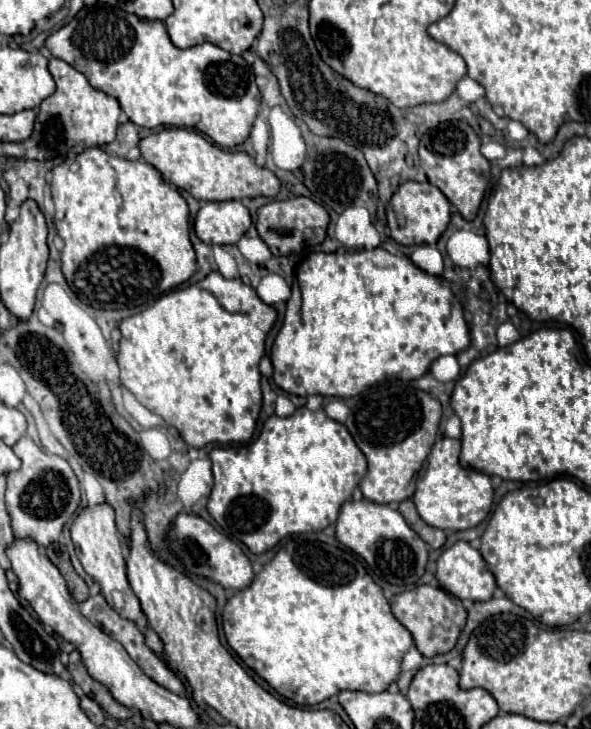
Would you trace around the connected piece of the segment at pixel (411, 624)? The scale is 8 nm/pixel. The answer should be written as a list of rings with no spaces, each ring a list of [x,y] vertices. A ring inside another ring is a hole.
[[[428,584],[396,594],[392,600],[392,614],[398,618],[398,622],[402,622],[402,626],[410,630],[416,648],[428,658],[450,652],[466,624],[466,608],[462,606],[462,602],[452,594],[448,594],[446,590],[432,588]]]

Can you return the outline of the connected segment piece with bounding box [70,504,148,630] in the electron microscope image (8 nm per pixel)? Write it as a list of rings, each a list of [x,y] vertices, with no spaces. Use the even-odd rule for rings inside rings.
[[[100,504],[96,508],[84,508],[78,518],[74,520],[72,528],[72,540],[76,546],[76,554],[80,564],[84,566],[86,574],[92,576],[100,588],[102,588],[102,596],[106,598],[106,602],[126,620],[136,622],[142,630],[148,626],[148,620],[140,608],[138,598],[134,596],[134,592],[130,590],[128,578],[126,578],[126,560],[120,548],[120,540],[116,536],[116,524],[114,524],[114,510],[110,504]],[[116,598],[122,598],[124,604],[118,604]]]

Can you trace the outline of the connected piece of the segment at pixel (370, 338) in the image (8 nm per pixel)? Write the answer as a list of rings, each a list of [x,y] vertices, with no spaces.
[[[374,248],[374,250],[362,250],[362,252],[312,252],[296,272],[296,282],[300,290],[300,304],[288,304],[286,308],[286,318],[284,324],[274,340],[274,346],[270,350],[270,358],[274,364],[274,382],[278,388],[296,394],[296,396],[310,396],[310,394],[320,394],[320,396],[336,396],[336,398],[350,398],[360,392],[364,392],[368,386],[384,380],[384,378],[400,378],[400,380],[416,380],[424,376],[430,368],[430,364],[446,354],[458,354],[470,346],[470,332],[464,320],[464,310],[458,298],[454,298],[450,290],[450,282],[442,276],[432,276],[418,266],[412,264],[408,256],[394,256],[384,248]]]

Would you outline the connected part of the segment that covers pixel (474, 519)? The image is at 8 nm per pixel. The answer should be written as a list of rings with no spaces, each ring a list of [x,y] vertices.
[[[444,436],[432,446],[424,476],[416,484],[414,504],[422,520],[440,530],[468,530],[478,526],[492,510],[494,488],[490,476],[476,470],[466,470],[458,462],[460,440]]]

